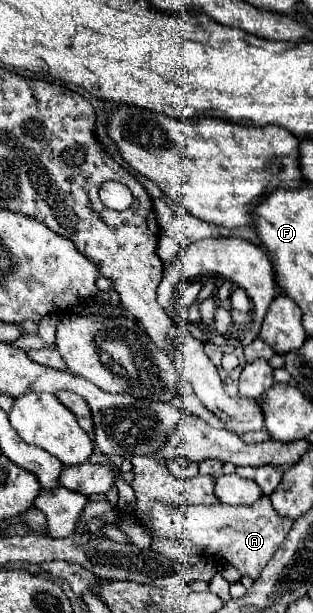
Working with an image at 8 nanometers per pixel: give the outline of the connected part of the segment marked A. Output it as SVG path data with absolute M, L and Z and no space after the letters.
M263 496L251 506L229 506L229 504L189 506L185 508L185 516L181 508L167 508L165 504L155 504L143 526L145 528L149 526L151 532L157 532L163 538L187 536L205 552L205 556L211 558L217 556L219 560L229 560L231 564L237 566L241 574L247 574L255 580L255 576L259 576L267 560L271 560L279 544L289 534L293 520L281 516L271 506L271 500Z

